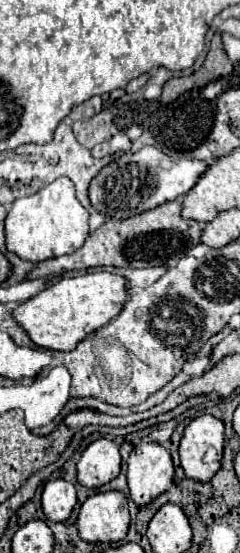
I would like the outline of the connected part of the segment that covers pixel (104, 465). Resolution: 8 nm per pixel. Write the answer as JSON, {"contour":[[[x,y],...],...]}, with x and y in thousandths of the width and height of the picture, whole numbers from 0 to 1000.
{"contour":[[[413,792],[363,807],[321,835],[321,868],[354,882],[413,882],[496,861],[504,821],[471,796]]]}

